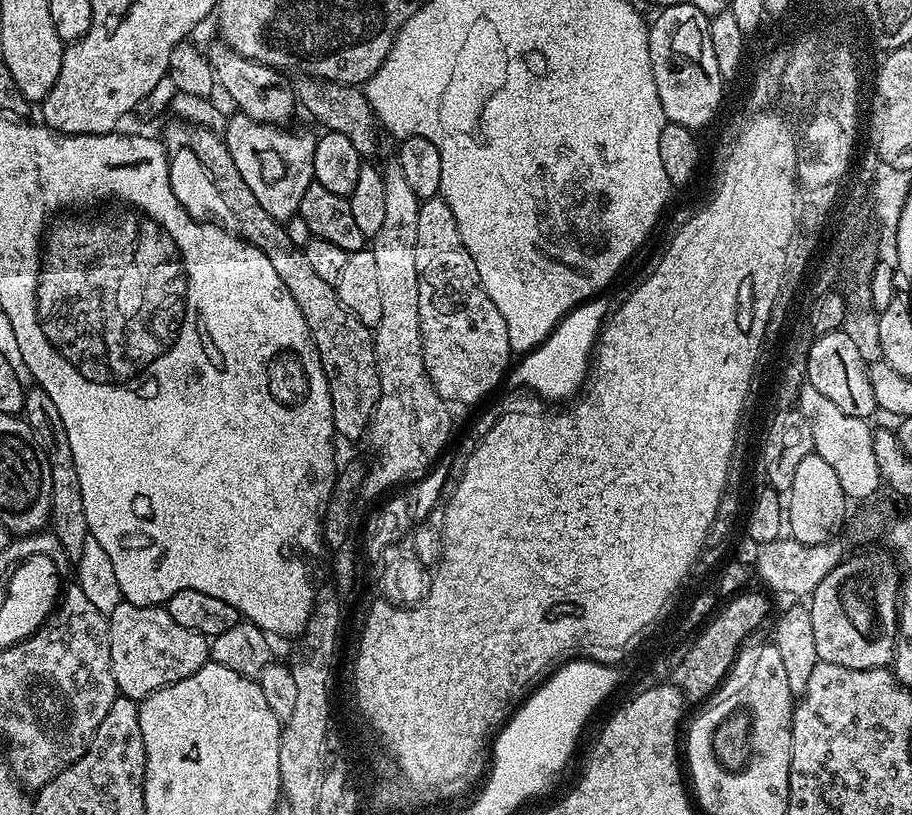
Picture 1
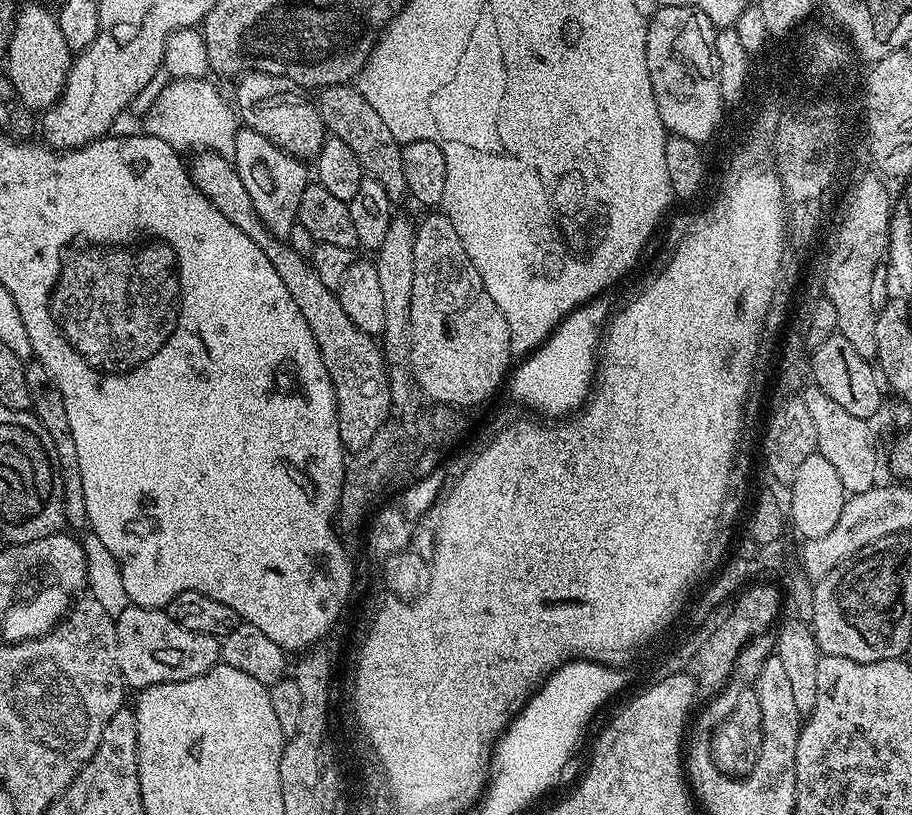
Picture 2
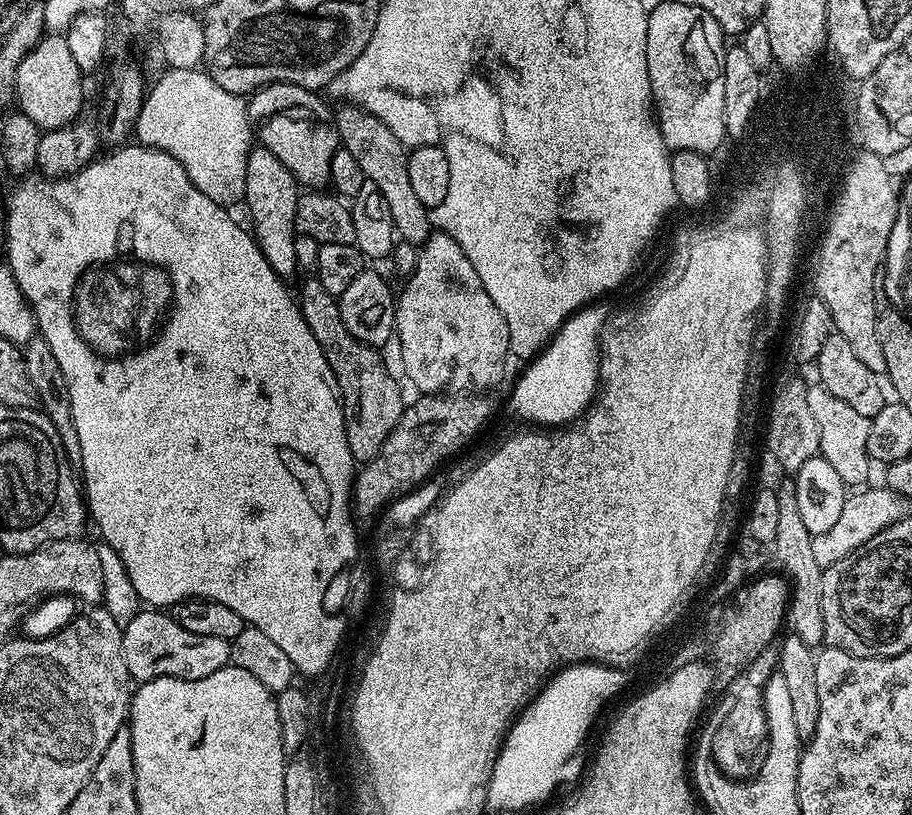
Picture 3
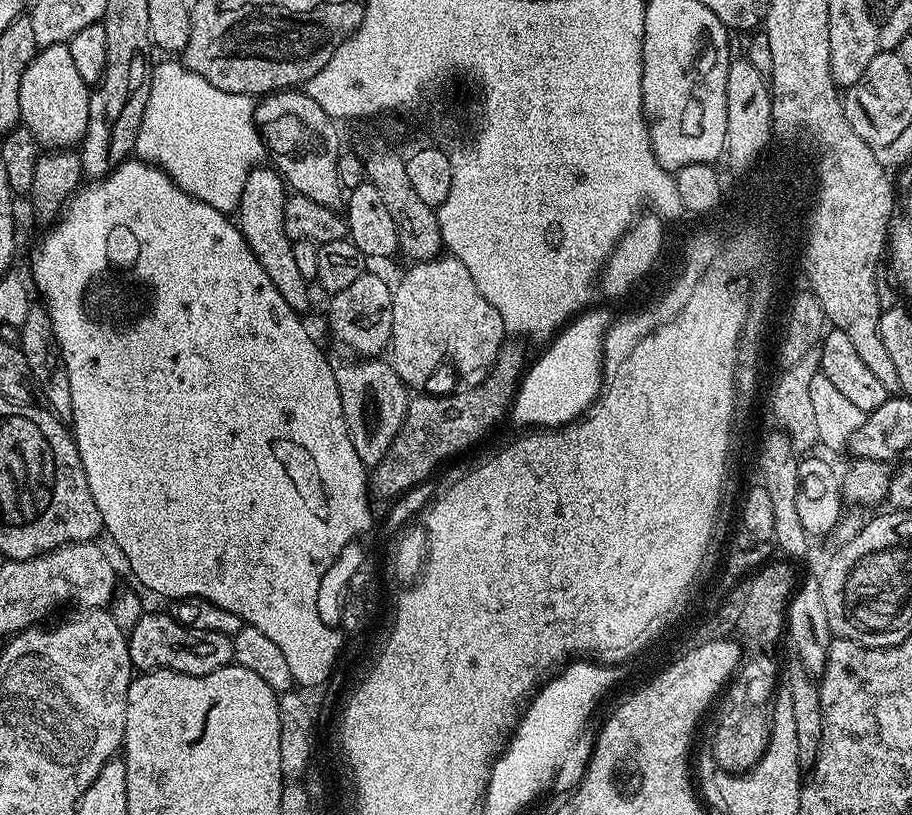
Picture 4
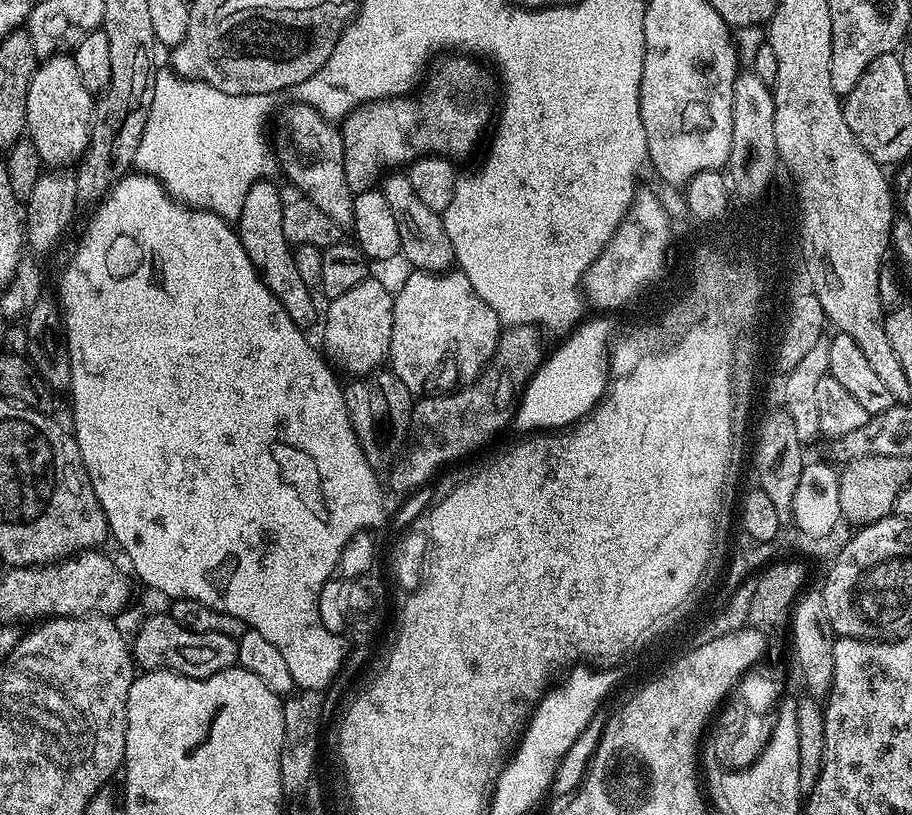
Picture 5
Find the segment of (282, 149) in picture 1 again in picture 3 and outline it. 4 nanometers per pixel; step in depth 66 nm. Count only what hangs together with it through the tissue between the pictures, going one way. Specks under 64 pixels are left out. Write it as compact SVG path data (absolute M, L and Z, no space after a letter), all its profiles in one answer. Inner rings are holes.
M263 146L253 147L246 162L246 186L244 187L243 203L248 204L248 216L252 219L250 231L257 246L262 250L266 262L282 278L297 275L298 269L294 258L294 242L297 238L294 226L294 210L301 193L295 178L270 154L270 150Z

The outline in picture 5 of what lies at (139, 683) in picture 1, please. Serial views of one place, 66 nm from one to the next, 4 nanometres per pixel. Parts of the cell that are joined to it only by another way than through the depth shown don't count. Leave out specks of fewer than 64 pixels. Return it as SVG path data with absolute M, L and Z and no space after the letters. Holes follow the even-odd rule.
M171 614L148 616L135 632L136 642L134 640L130 647L135 663L144 670L167 670L201 680L236 664L235 640L226 634L198 634L194 630L186 630L174 622Z

